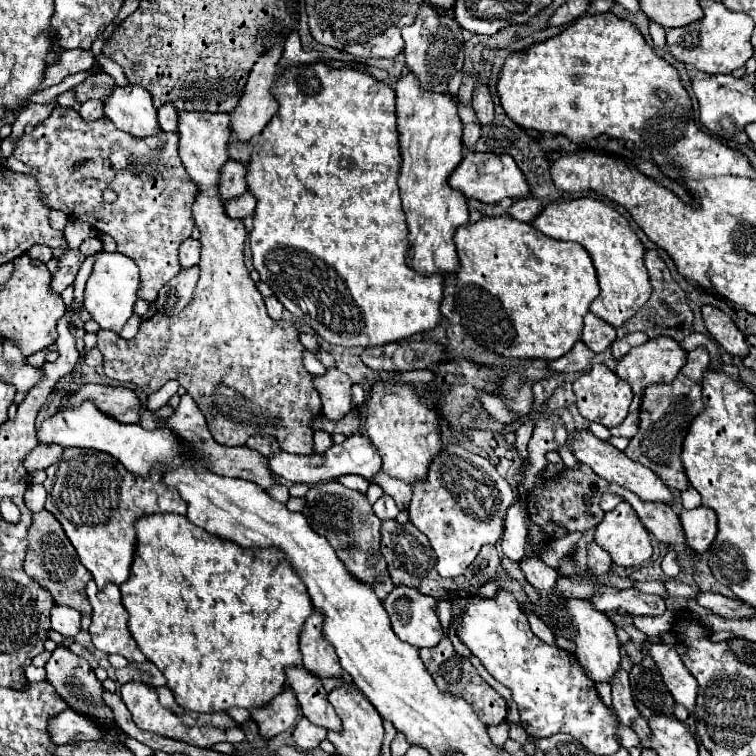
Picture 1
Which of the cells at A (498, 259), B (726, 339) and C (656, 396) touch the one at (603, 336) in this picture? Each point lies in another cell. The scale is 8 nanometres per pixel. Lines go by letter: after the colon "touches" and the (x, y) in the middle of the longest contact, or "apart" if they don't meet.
A: touches (582, 325)
B: apart
C: apart

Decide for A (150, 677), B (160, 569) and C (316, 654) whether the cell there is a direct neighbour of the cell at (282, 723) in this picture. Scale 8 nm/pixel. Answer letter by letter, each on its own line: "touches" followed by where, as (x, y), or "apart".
A: apart
B: touches (268, 701)
C: apart

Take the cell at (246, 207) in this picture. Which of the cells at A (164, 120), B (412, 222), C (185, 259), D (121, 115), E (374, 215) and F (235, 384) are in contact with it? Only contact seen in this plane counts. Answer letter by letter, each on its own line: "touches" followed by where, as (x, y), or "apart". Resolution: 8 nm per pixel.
A: apart
B: apart
C: apart
D: apart
E: touches (255, 200)
F: touches (229, 216)

